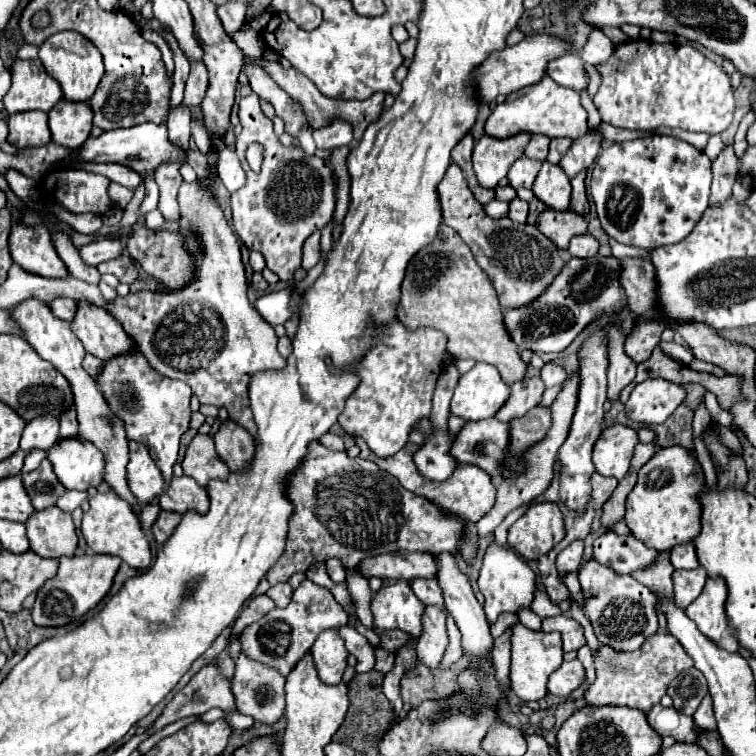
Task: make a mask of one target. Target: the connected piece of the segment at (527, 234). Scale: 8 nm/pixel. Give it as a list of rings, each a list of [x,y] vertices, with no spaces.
[[[456,164],[448,166],[448,172],[438,184],[438,200],[442,222],[454,228],[470,246],[478,266],[490,276],[502,308],[532,302],[532,298],[536,298],[536,294],[540,294],[540,290],[544,290],[544,286],[548,286],[548,282],[552,282],[552,278],[560,272],[560,266],[564,266],[562,254],[534,224],[516,224],[508,216],[498,220],[490,218],[482,204],[472,198],[466,178]]]

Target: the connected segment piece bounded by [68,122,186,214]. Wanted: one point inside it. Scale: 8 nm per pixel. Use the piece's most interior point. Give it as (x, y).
(143, 148)

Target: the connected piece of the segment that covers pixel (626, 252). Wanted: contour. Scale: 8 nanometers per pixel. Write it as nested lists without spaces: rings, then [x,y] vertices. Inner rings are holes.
[[[609,238],[612,255],[619,260],[624,258],[646,258],[650,259],[650,252],[632,246],[627,246],[617,242],[613,238]]]

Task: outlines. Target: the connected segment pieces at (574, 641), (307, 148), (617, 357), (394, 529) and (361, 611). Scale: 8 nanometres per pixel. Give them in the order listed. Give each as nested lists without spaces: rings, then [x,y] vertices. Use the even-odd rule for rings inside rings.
[[[560,614],[560,616],[550,616],[542,620],[542,630],[544,632],[560,632],[562,640],[564,640],[564,652],[570,650],[578,650],[586,644],[584,634],[582,634],[582,626],[568,614]]]
[[[305,126],[301,130],[299,135],[299,142],[307,158],[315,155],[316,144],[312,137],[312,129],[309,126]]]
[[[610,330],[610,366],[608,366],[608,398],[618,400],[624,386],[628,386],[636,376],[636,364],[624,356],[624,334],[620,330]]]
[[[318,440],[308,444],[308,454],[290,474],[286,496],[294,504],[288,520],[286,550],[268,570],[268,582],[280,584],[296,572],[306,572],[320,558],[342,558],[344,568],[358,566],[360,560],[396,550],[410,552],[454,552],[464,524],[454,514],[442,512],[436,504],[400,486],[374,462],[350,458],[346,452],[332,452]]]
[[[350,574],[346,576],[348,588],[352,590],[352,598],[356,602],[356,614],[358,620],[366,626],[372,628],[372,612],[370,612],[370,600],[372,600],[372,590],[368,586],[366,578],[360,578],[358,574]]]

